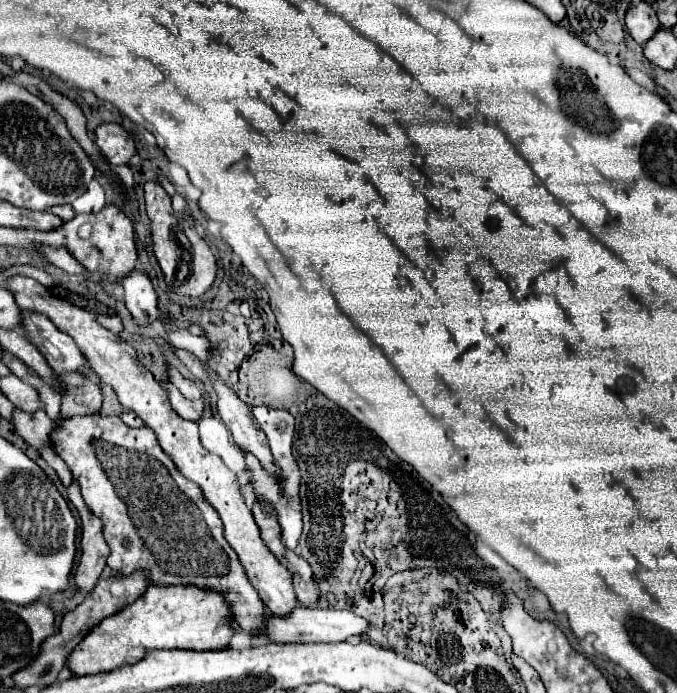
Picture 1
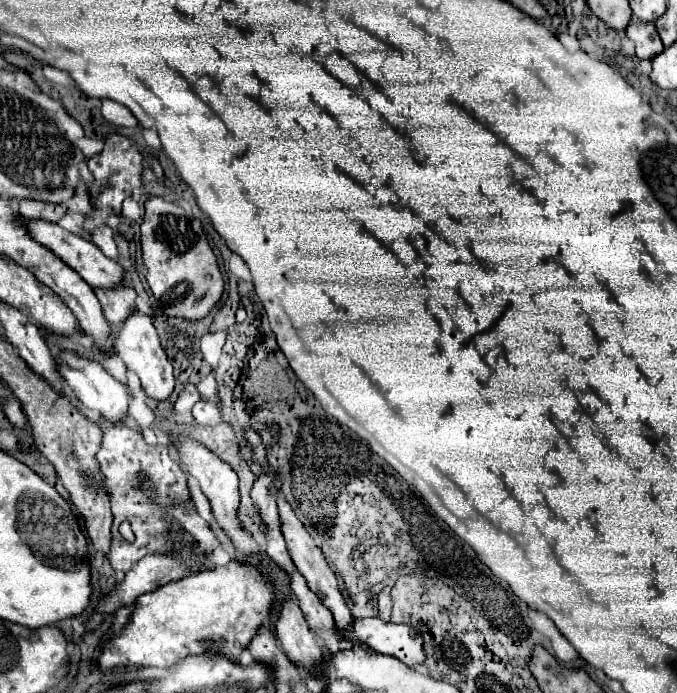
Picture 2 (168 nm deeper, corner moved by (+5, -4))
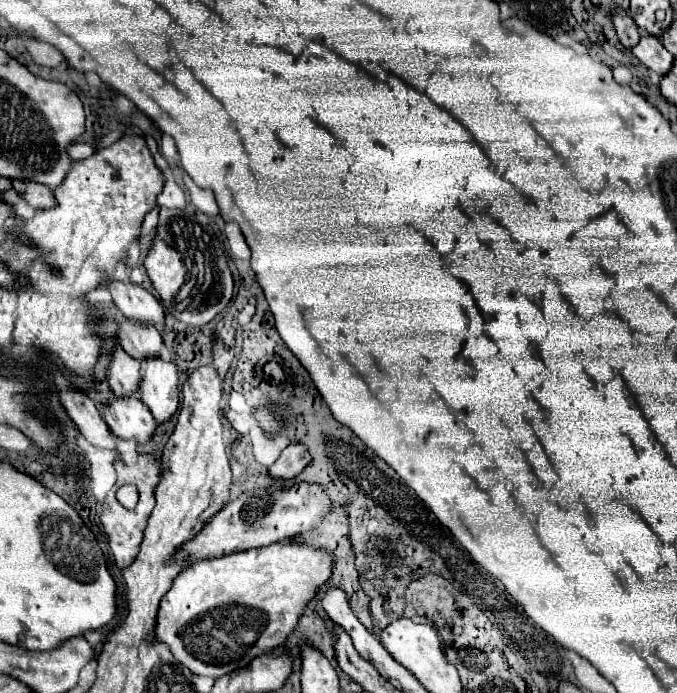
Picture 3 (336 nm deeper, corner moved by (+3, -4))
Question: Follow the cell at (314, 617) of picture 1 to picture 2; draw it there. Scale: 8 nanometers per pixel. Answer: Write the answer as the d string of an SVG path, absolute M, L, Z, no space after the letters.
M370 617L356 619L352 633L344 629L342 633L346 637L352 637L354 645L358 645L358 641L364 641L374 651L382 655L392 655L410 667L418 667L426 661L422 631L412 625L384 623L378 617Z

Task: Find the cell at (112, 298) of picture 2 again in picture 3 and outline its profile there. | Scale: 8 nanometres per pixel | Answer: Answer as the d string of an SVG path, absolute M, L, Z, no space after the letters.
M118 317L118 341L122 349L134 359L144 359L146 355L160 355L162 337L154 325L138 325L128 317Z

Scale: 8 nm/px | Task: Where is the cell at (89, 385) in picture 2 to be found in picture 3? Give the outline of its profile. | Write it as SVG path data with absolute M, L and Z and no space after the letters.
M110 397L100 413L116 437L132 437L138 443L146 443L156 429L150 409L138 397Z

